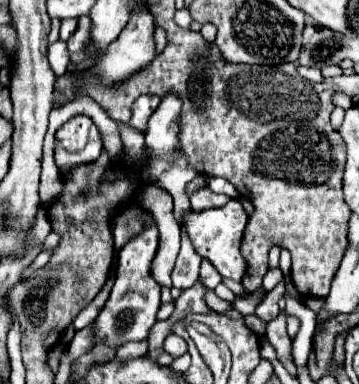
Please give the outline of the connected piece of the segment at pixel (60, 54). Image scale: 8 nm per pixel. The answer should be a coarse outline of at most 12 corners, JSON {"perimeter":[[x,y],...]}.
{"perimeter":[[66,41],[50,45],[48,59],[54,73],[66,73],[70,55]]}

